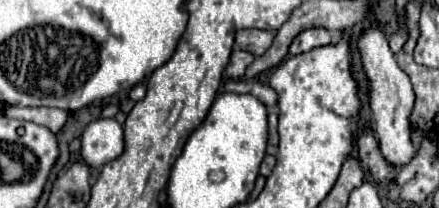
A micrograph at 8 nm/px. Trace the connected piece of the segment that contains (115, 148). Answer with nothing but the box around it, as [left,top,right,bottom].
[81,118,123,168]

